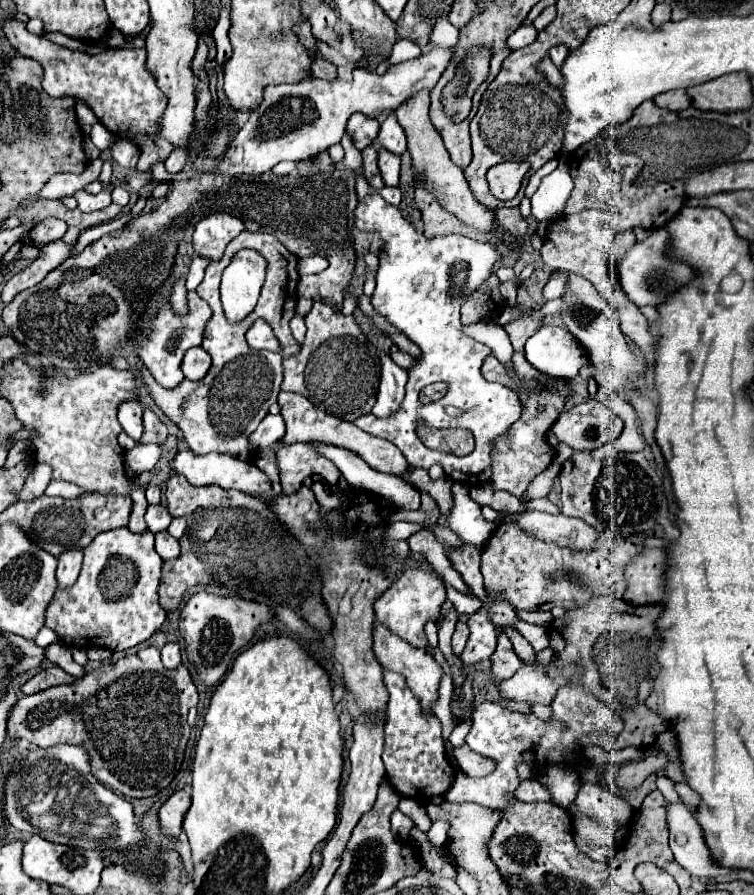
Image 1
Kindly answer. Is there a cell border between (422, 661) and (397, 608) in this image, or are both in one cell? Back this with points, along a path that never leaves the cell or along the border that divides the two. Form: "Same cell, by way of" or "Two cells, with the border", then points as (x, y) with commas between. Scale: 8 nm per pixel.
Two cells, with the border (376, 620), (385, 622), (395, 635), (400, 635), (410, 644), (426, 649)

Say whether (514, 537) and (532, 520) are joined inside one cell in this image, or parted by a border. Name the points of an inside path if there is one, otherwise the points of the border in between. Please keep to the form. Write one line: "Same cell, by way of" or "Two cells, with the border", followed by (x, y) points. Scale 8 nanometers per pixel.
Two cells, with the border (511, 521), (515, 521), (530, 536), (579, 551), (594, 548), (600, 534)

